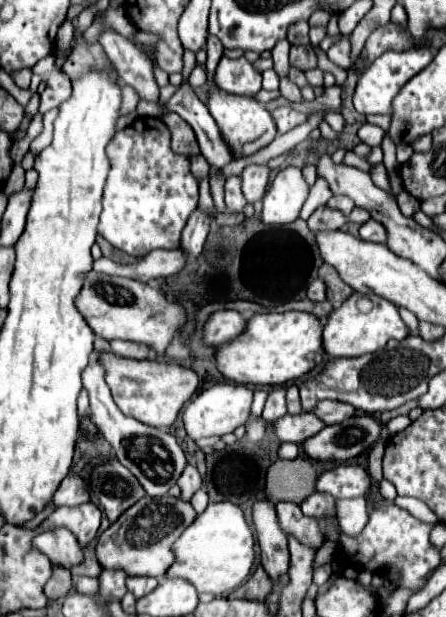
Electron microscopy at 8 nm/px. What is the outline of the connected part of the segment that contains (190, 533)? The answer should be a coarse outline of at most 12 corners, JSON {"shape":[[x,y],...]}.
{"shape":[[210,503],[166,575],[198,593],[246,583],[256,535],[238,505]]}

